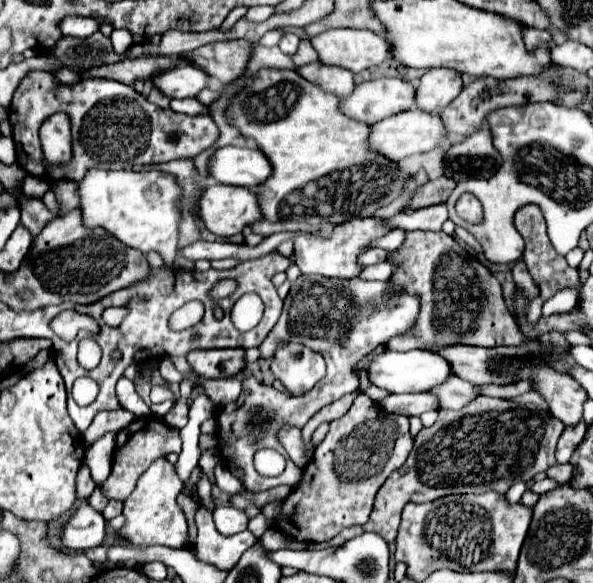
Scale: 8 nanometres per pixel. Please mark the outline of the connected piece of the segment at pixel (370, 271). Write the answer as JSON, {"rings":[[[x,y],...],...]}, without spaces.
{"rings":[[[383,261],[383,263],[377,263],[377,265],[365,267],[359,277],[361,277],[361,279],[379,279],[379,281],[387,281],[391,275],[393,275],[391,265],[389,265],[387,261]]]}

